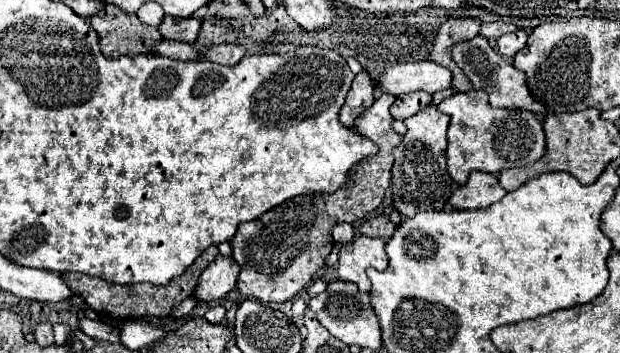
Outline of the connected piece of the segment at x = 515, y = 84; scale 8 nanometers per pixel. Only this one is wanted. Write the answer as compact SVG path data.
M475 36L471 42L463 42L457 44L453 50L453 60L455 64L465 72L465 76L469 78L469 82L473 84L475 90L483 90L489 96L491 106L495 108L521 108L533 114L541 114L547 116L547 108L541 106L539 102L535 102L531 90L527 90L527 78L523 72L519 72L513 64L509 64L507 60L503 60L485 38Z

